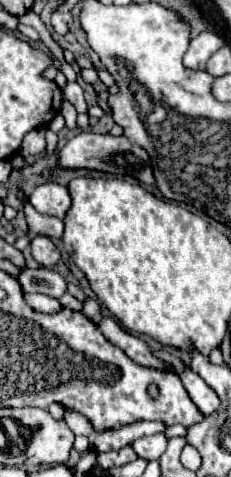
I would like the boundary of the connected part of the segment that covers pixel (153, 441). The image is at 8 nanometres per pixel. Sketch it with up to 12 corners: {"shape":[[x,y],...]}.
{"shape":[[163,432],[133,442],[137,456],[157,460],[167,448]]}

